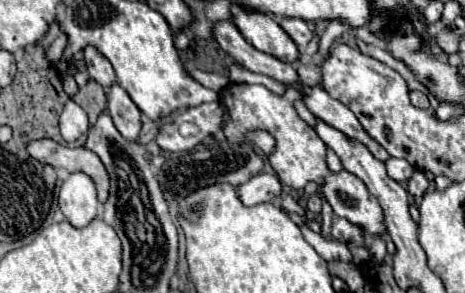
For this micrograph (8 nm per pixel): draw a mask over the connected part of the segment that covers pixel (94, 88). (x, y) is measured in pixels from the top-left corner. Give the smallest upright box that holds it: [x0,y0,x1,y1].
[74,80,106,124]

